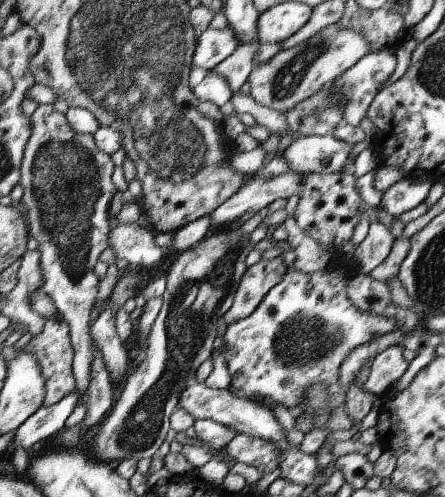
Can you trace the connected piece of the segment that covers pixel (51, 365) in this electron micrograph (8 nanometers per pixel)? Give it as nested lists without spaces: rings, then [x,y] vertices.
[[[45,320],[41,332],[33,336],[25,348],[21,350],[23,354],[33,354],[35,362],[39,364],[39,372],[45,380],[45,398],[43,406],[53,406],[59,400],[63,400],[67,394],[73,394],[75,388],[75,378],[73,378],[73,346],[69,338],[69,326],[65,320]]]

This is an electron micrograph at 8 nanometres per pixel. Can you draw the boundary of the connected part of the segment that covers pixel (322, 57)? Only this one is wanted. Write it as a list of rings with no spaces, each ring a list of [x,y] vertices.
[[[333,24],[319,30],[315,36],[311,36],[307,42],[299,46],[279,50],[269,62],[253,66],[247,78],[247,82],[251,84],[249,92],[257,104],[285,114],[293,110],[299,102],[319,92],[323,86],[329,86],[337,76],[341,76],[345,70],[349,70],[355,62],[359,62],[367,54],[369,54],[369,42],[363,38],[363,34],[347,32],[341,30],[337,24]]]

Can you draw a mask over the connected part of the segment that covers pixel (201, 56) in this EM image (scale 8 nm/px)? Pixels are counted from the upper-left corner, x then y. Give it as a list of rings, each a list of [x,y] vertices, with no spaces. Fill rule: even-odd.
[[[231,28],[225,30],[205,30],[197,38],[195,54],[193,54],[193,66],[203,70],[213,70],[219,62],[223,62],[227,56],[231,56],[239,46],[239,40]]]

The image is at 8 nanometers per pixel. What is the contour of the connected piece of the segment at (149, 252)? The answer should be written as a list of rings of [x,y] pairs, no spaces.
[[[137,222],[133,224],[119,224],[113,230],[107,232],[109,248],[113,248],[117,258],[127,260],[129,266],[143,268],[143,266],[153,266],[159,262],[165,250],[155,246],[153,242],[155,234]]]

